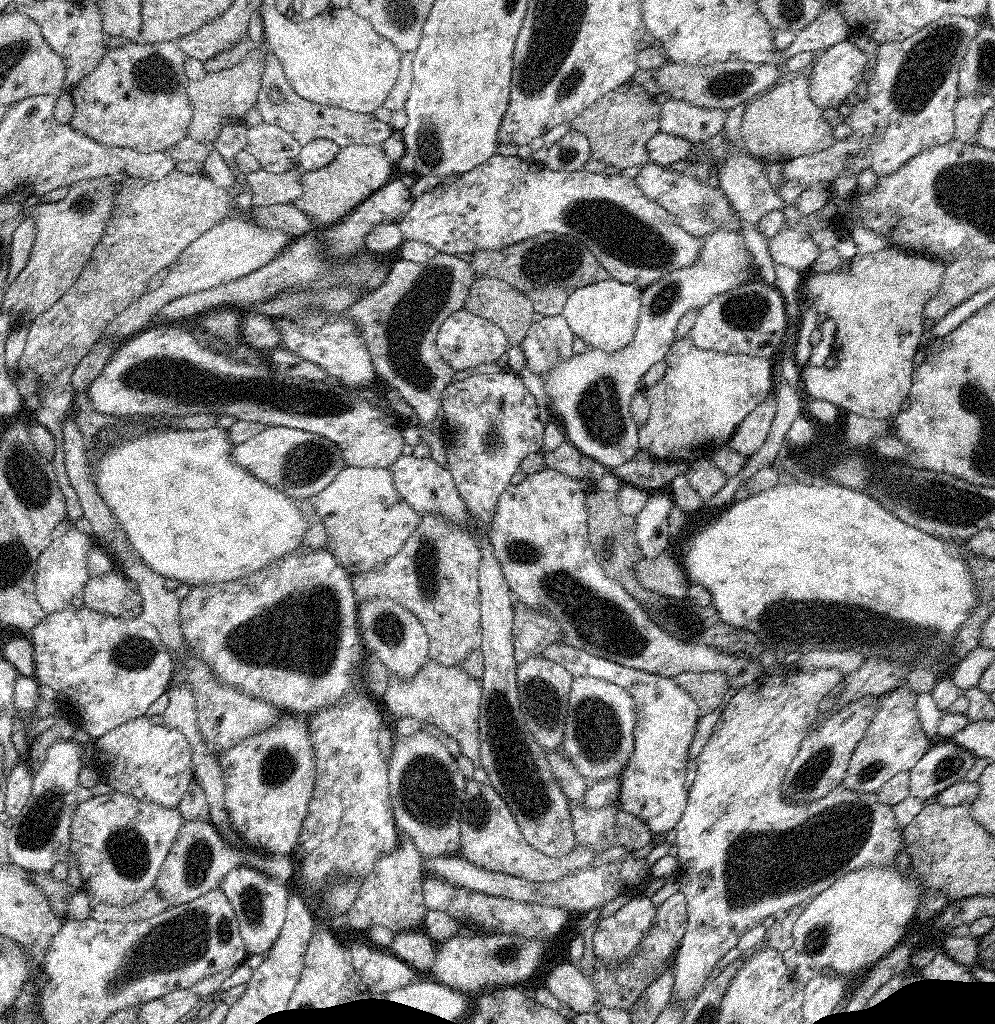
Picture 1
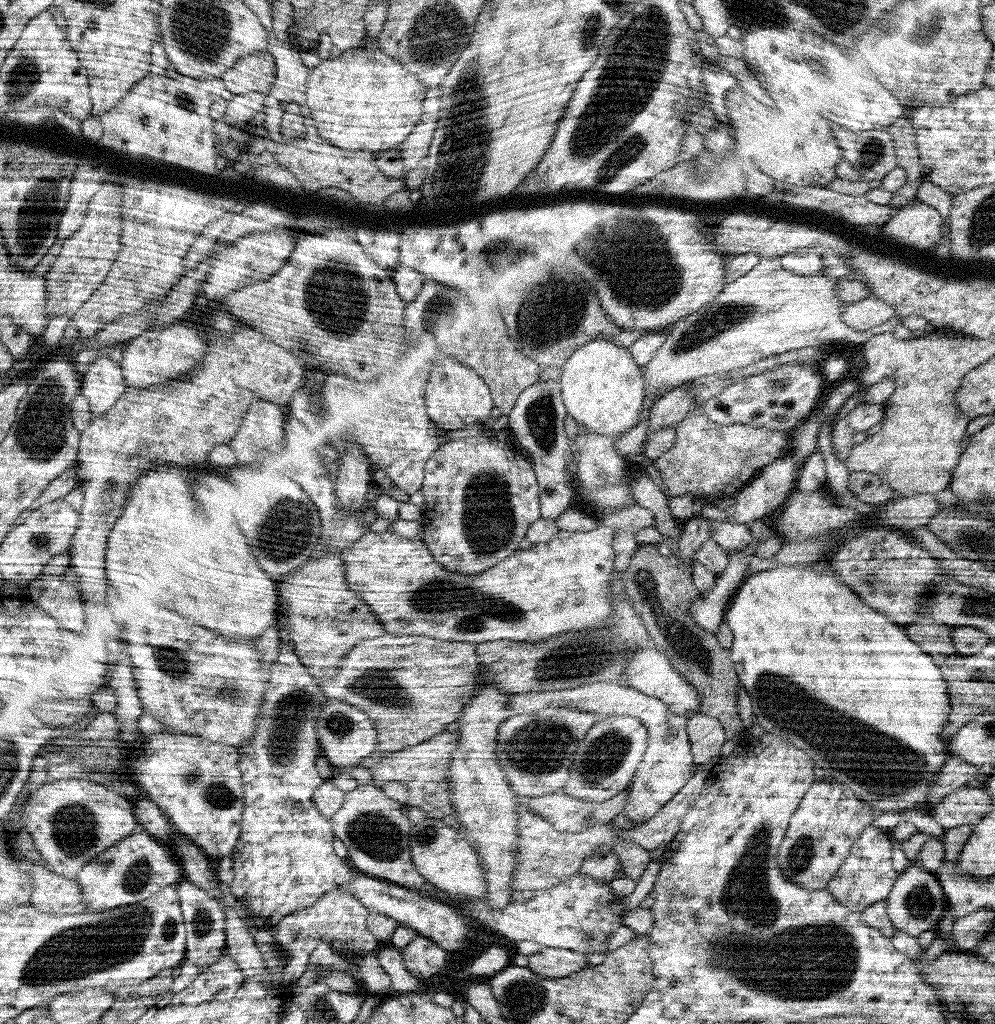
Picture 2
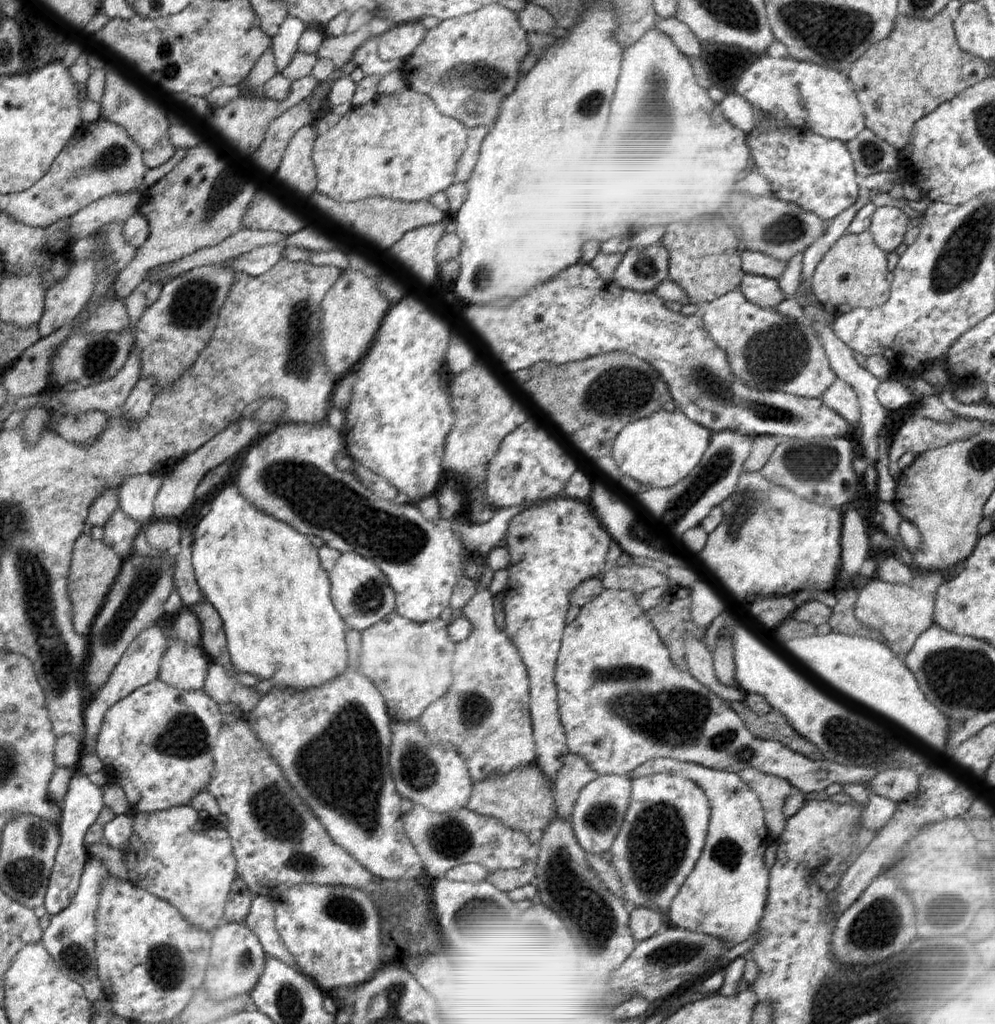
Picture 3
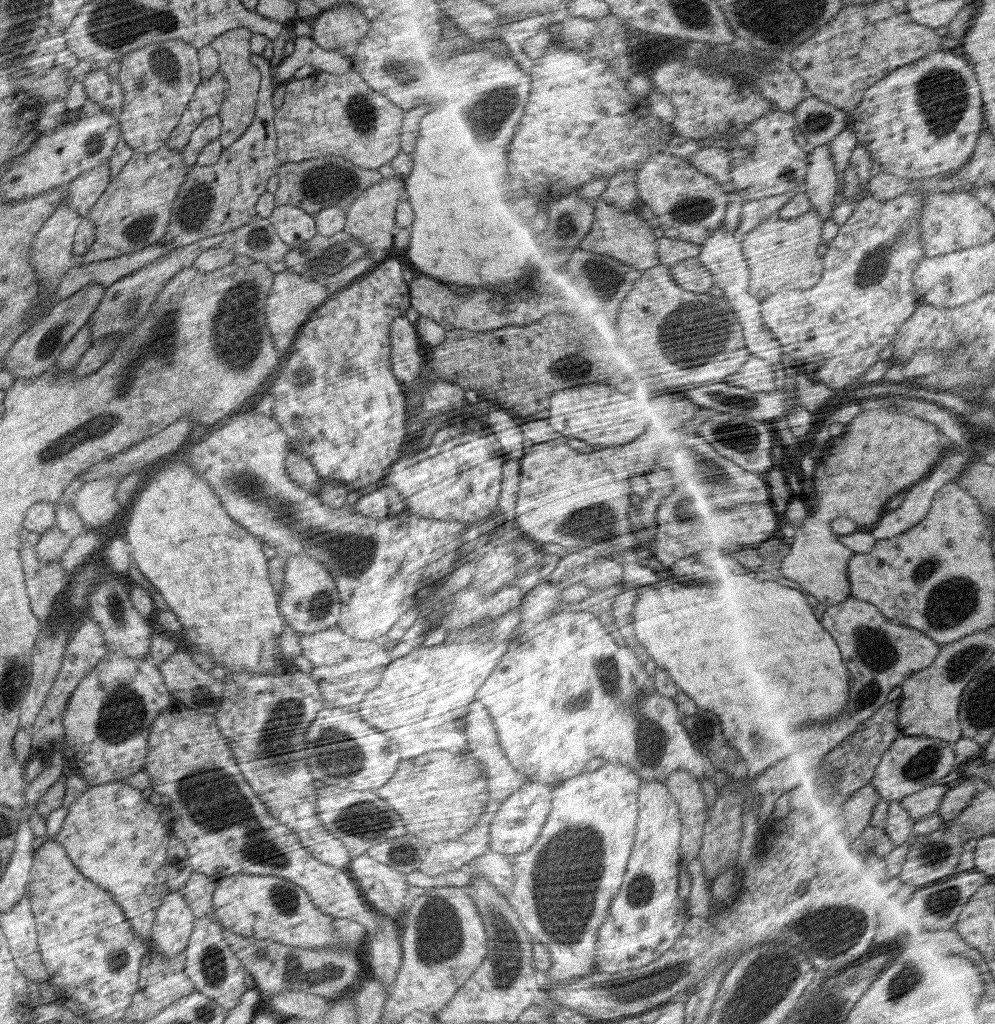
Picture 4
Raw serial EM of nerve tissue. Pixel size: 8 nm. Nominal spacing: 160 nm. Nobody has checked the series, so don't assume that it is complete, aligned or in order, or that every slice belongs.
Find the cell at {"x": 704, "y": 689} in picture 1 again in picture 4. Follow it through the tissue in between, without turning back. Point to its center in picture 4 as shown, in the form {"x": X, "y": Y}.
{"x": 695, "y": 817}

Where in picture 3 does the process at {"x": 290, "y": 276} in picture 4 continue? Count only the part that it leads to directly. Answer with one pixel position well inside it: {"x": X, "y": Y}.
{"x": 355, "y": 312}

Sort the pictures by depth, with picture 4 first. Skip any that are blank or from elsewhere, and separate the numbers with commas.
4, 3, 1, 2

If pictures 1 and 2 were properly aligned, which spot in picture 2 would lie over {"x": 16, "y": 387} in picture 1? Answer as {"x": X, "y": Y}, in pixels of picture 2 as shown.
{"x": 68, "y": 347}

